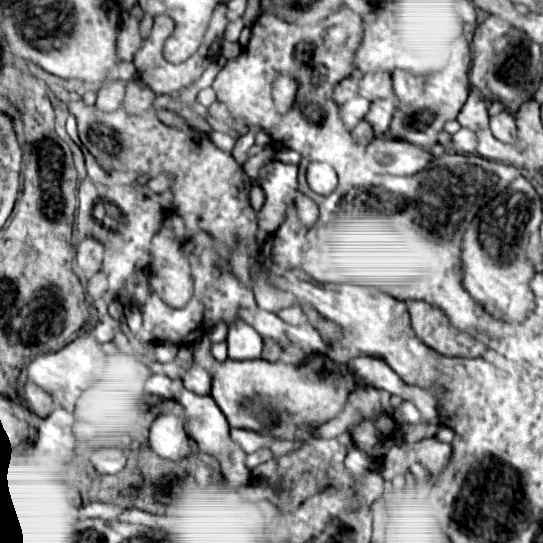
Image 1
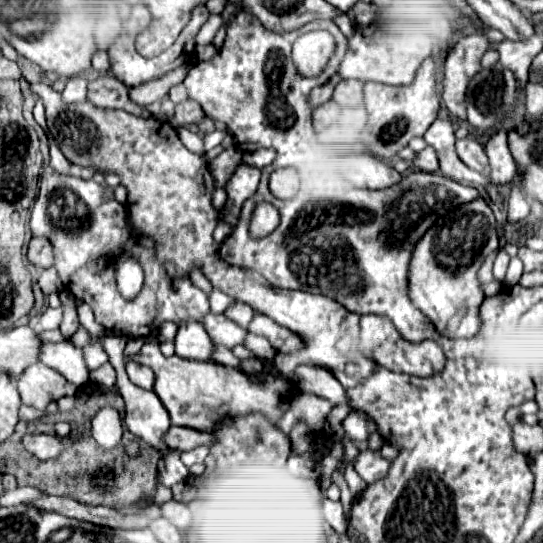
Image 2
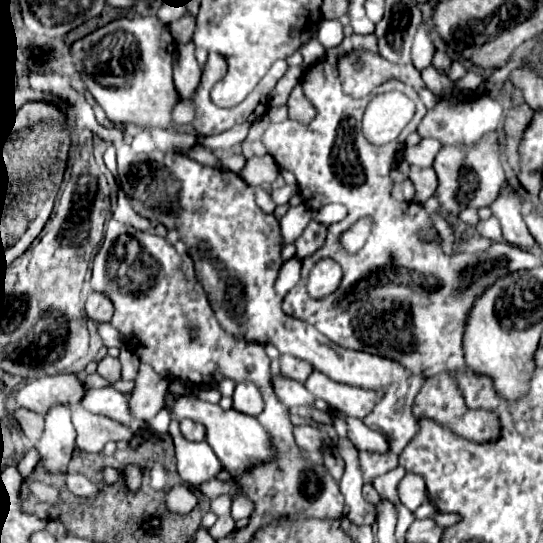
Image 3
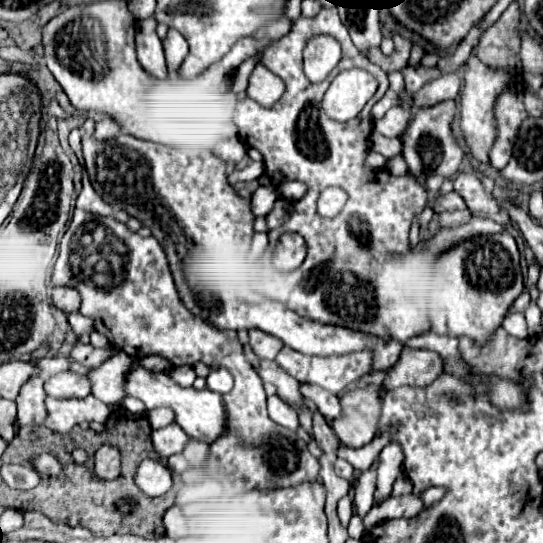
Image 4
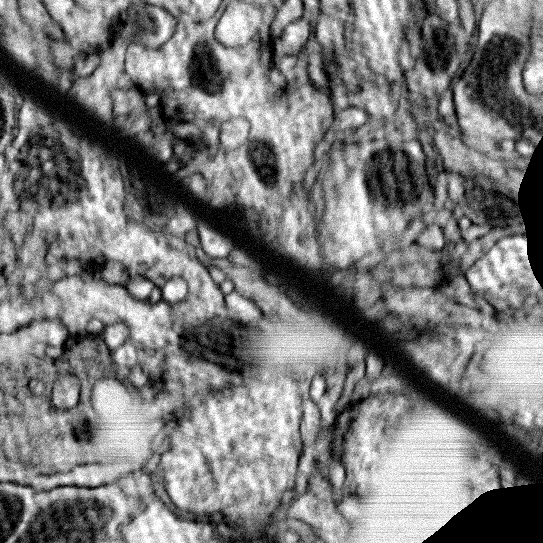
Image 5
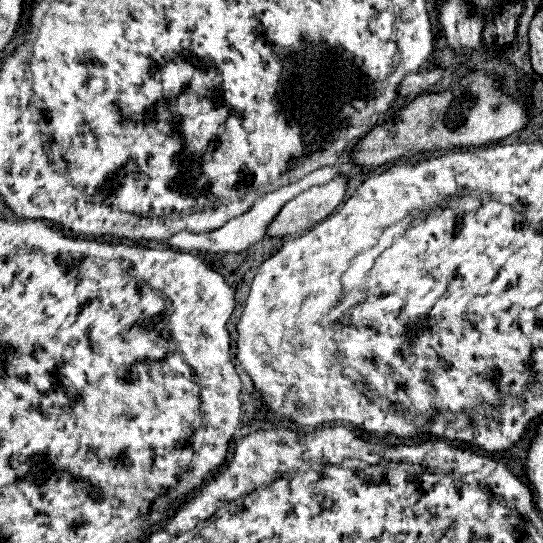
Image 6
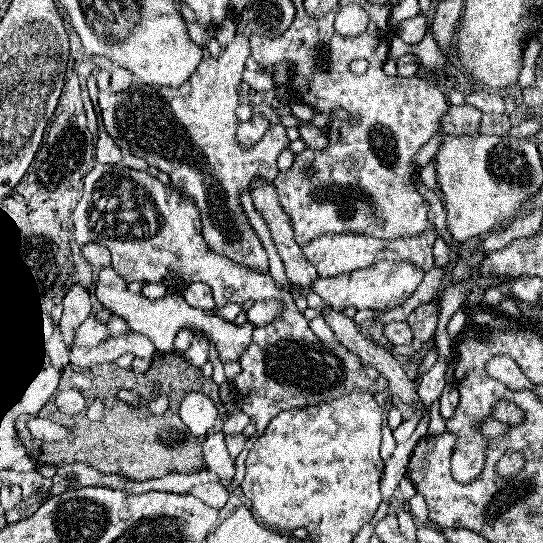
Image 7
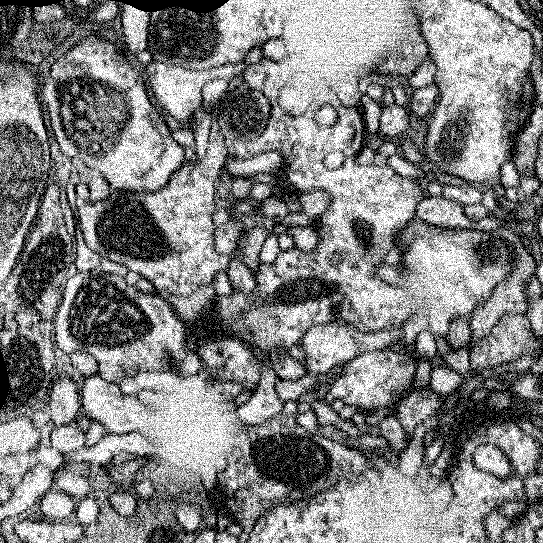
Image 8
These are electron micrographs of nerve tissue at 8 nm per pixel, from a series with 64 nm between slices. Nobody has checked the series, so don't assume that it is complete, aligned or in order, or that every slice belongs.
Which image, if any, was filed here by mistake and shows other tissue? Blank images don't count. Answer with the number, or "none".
6

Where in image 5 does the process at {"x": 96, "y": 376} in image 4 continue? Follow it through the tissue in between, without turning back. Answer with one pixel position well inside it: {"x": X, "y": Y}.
{"x": 44, "y": 307}

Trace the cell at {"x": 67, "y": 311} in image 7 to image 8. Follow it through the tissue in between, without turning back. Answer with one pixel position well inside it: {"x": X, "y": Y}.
{"x": 64, "y": 400}

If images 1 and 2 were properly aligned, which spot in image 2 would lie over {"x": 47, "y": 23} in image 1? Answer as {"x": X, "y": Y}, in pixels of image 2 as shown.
{"x": 24, "y": 6}

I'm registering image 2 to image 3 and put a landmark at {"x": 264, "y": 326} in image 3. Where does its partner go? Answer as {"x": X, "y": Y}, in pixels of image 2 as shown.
{"x": 203, "y": 271}

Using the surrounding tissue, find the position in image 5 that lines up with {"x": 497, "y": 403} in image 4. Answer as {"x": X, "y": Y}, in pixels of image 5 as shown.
{"x": 419, "y": 318}

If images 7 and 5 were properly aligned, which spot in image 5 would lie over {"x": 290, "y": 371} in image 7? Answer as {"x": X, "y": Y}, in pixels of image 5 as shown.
{"x": 205, "y": 350}

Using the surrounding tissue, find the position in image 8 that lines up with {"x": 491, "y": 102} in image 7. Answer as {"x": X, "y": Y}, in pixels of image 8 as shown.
{"x": 473, "y": 193}

